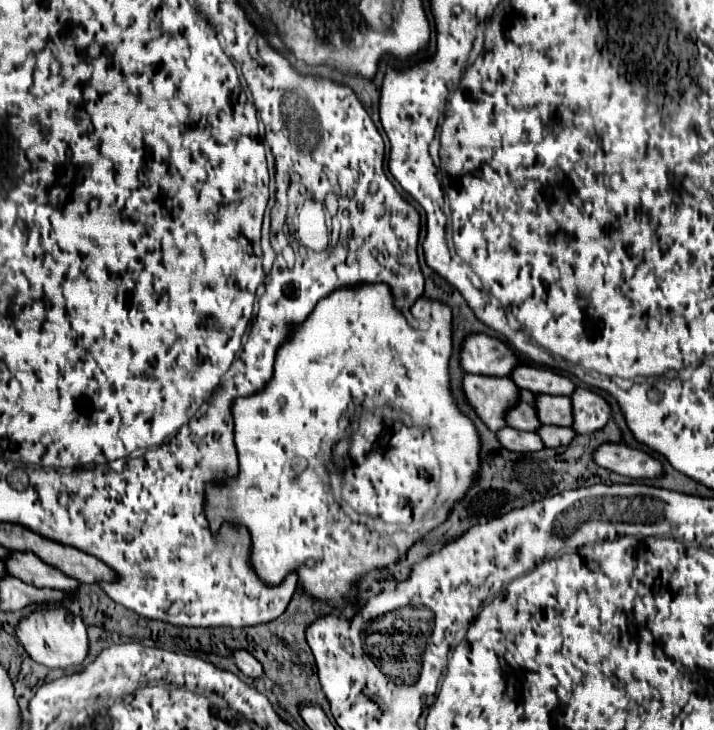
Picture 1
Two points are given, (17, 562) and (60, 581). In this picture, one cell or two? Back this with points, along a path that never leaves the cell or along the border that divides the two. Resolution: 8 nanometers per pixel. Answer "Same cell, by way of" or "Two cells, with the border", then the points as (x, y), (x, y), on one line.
Same cell, by way of (39, 570)

